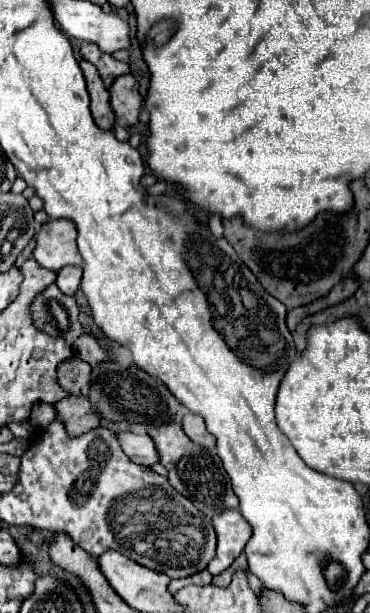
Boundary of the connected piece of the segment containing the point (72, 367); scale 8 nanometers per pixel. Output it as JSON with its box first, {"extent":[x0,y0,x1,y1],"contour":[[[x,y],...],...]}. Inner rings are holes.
{"extent":[58,358,90,396],"contour":[[[70,358],[70,360],[64,360],[58,366],[58,384],[70,396],[80,396],[82,388],[88,382],[88,374],[90,374],[90,364],[88,362],[82,362],[78,358]]]}

